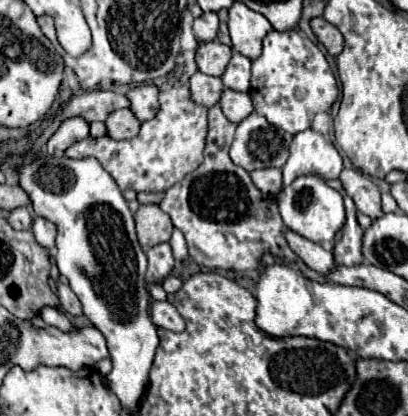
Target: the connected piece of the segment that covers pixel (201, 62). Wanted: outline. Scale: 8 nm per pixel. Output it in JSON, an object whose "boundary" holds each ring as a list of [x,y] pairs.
{"boundary":[[[208,41],[198,47],[196,65],[198,65],[198,71],[212,75],[212,77],[220,77],[226,69],[230,57],[232,57],[230,47],[222,45],[218,41]]]}

